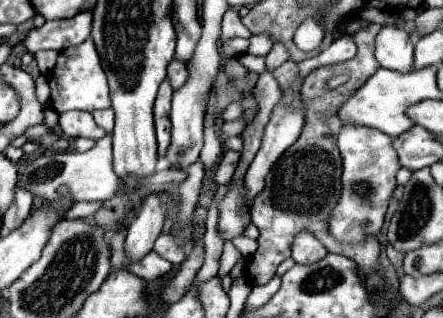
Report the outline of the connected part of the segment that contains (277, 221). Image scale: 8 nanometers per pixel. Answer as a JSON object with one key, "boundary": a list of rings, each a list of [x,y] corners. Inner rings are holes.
{"boundary":[[[369,24],[367,28],[359,30],[355,34],[355,44],[357,44],[357,56],[353,60],[333,64],[333,66],[323,66],[313,70],[303,86],[303,108],[305,108],[305,124],[299,140],[285,150],[283,158],[273,166],[273,170],[265,178],[265,190],[259,194],[255,200],[255,206],[251,208],[251,220],[259,228],[259,248],[257,252],[247,260],[247,274],[253,284],[263,284],[269,282],[277,270],[277,266],[291,256],[291,244],[293,238],[299,232],[311,232],[329,252],[343,254],[359,264],[359,268],[367,274],[367,284],[369,288],[379,286],[381,278],[377,276],[377,258],[379,258],[379,242],[377,238],[367,238],[363,244],[345,244],[345,242],[335,242],[327,234],[327,218],[329,218],[329,208],[335,206],[341,190],[341,156],[337,148],[337,134],[341,130],[341,122],[337,118],[331,118],[331,110],[343,102],[343,94],[351,94],[355,86],[361,86],[371,74],[379,70],[379,62],[375,60],[375,38],[379,34],[381,26],[379,24]],[[337,74],[349,74],[349,80],[335,88],[327,90],[325,84],[331,76]]]}

